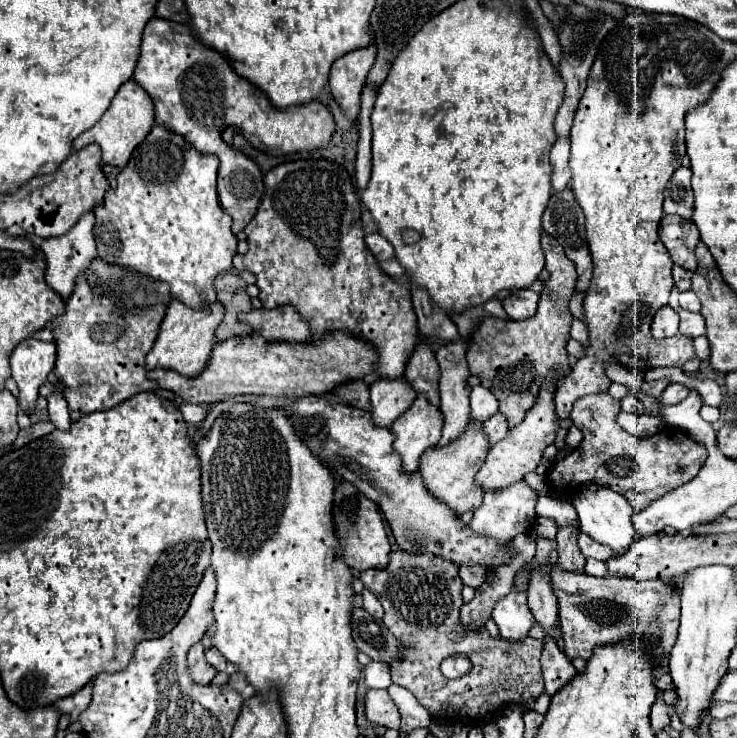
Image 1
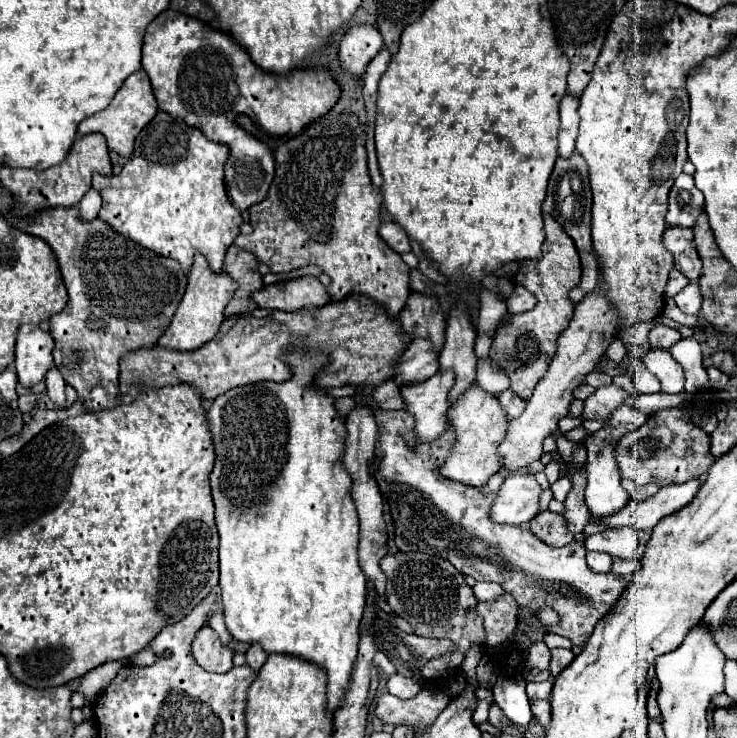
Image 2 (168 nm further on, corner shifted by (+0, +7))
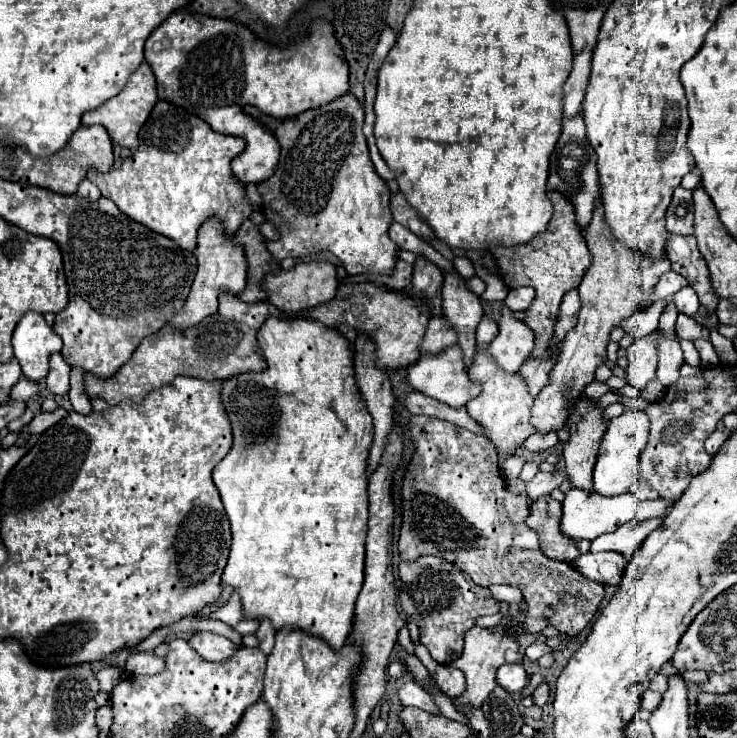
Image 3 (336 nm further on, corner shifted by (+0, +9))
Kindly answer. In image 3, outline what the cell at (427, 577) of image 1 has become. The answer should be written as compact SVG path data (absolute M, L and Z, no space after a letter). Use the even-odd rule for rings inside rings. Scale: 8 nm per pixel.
M421 557L417 561L399 563L399 577L403 583L403 591L399 595L401 607L403 611L407 611L407 615L419 615L425 621L425 627L421 631L421 643L429 649L431 657L437 663L447 663L449 659L457 659L463 653L463 633L467 629L471 629L475 625L475 619L481 615L497 614L501 605L499 601L495 601L489 593L487 587L479 587L473 581L469 581L469 577L465 577L465 573L461 573L461 569L457 569L457 565L447 563L441 557Z

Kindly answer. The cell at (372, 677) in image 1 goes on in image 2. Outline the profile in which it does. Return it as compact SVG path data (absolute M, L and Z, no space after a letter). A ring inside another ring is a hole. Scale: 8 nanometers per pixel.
M393 673L393 675L387 677L387 689L389 689L389 693L393 693L399 699L409 699L409 697L417 695L421 687L413 679L403 677L399 673Z

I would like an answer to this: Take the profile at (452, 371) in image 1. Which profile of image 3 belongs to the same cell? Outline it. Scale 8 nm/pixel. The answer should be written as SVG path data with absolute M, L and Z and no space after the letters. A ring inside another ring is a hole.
M457 271L445 273L443 283L443 315L457 327L459 347L465 353L465 367L471 367L475 355L475 329L483 317L479 297L467 289L465 279Z

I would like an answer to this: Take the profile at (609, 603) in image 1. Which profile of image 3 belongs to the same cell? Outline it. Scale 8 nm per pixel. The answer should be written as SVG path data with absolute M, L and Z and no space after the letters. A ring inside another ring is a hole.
M425 415L411 419L409 435L415 439L417 453L413 455L403 479L403 525L399 537L401 559L415 561L423 555L437 555L449 563L455 563L481 587L501 583L521 589L529 607L525 619L525 629L529 633L539 633L547 625L553 625L567 635L581 633L593 619L605 595L605 587L583 577L571 563L553 561L545 557L541 549L537 549L537 533L529 531L525 525L529 501L525 495L513 495L507 491L493 445L489 445L483 435Z

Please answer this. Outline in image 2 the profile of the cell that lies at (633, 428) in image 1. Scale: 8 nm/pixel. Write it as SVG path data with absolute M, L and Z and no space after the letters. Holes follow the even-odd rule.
M621 405L615 413L613 413L613 419L607 427L599 429L595 435L587 437L585 441L585 447L587 447L587 487L585 487L585 503L591 511L591 517L593 519L603 519L603 517L609 517L609 515L615 515L615 511L621 511L625 507L625 503L629 503L629 495L627 491L623 489L621 485L621 477L619 477L619 469L617 469L617 463L613 459L613 447L615 447L615 441L623 435L623 433L629 433L633 429L639 429L643 423L647 421L647 417L635 409L635 407L629 407L629 405Z

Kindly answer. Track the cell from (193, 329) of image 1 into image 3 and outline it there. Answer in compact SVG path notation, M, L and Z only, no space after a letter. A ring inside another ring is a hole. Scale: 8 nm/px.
M209 217L209 221L205 221L205 225L201 225L195 255L199 261L195 281L191 285L191 291L189 291L189 297L187 297L183 309L177 315L173 315L173 319L171 319L171 325L177 329L193 327L199 321L203 321L205 317L213 315L217 311L219 293L229 291L229 293L239 295L241 289L245 289L245 277L247 277L245 253L243 253L241 245L235 245L235 241L225 235L223 225L221 225L221 221L217 221L217 217Z

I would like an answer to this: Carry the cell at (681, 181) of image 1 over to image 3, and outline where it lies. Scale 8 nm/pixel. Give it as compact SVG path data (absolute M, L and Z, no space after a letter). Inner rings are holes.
M677 187L667 209L667 231L677 235L693 235L693 197L689 189Z

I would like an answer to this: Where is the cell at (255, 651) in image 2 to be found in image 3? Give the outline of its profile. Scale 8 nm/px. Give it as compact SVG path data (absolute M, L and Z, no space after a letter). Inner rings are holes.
M261 621L257 629L257 637L259 637L259 649L263 649L269 655L275 643L275 629L271 627L271 621Z

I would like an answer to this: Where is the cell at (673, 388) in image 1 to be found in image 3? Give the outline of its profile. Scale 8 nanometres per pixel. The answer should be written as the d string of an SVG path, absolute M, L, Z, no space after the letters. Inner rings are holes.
M659 333L657 337L657 379L667 387L673 385L679 379L679 367L683 365L683 353L679 347L679 339L665 337Z

